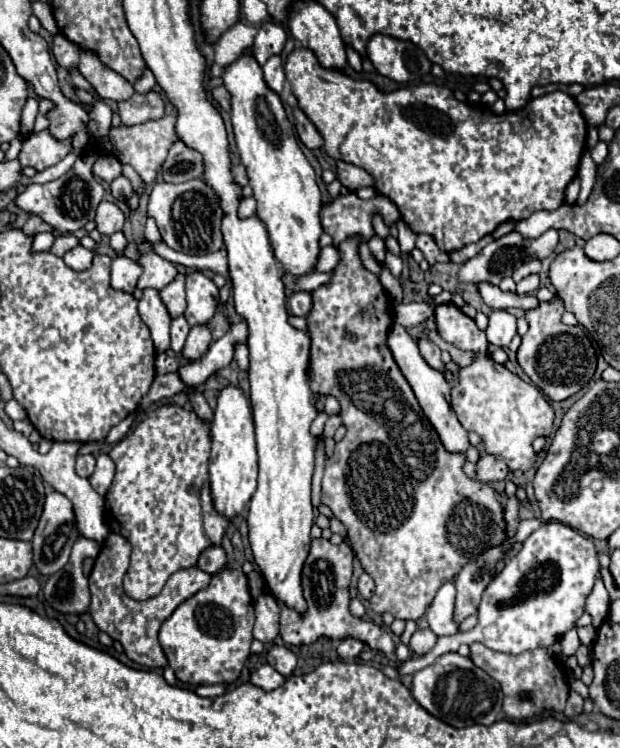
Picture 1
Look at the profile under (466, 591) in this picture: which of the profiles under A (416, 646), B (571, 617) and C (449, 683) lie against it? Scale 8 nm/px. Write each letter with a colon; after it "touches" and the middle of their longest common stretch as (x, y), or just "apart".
A: apart
B: touches (482, 594)
C: apart

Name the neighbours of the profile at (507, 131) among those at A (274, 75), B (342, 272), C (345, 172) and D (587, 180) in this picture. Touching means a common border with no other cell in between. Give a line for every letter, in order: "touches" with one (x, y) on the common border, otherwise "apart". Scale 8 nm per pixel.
A: touches (284, 75)
B: touches (392, 201)
C: touches (358, 167)
D: touches (580, 162)

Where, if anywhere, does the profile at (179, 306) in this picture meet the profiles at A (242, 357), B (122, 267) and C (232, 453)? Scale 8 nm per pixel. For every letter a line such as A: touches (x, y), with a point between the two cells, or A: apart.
A: apart
B: apart
C: apart

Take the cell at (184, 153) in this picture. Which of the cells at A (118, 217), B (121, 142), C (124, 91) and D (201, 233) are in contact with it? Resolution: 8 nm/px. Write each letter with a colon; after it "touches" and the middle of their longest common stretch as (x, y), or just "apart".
A: apart
B: touches (166, 157)
C: apart
D: touches (180, 182)

